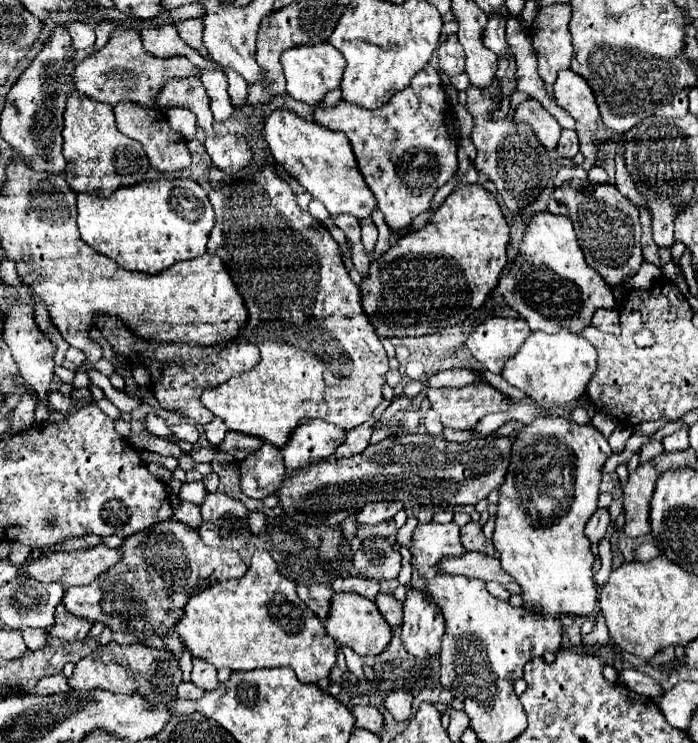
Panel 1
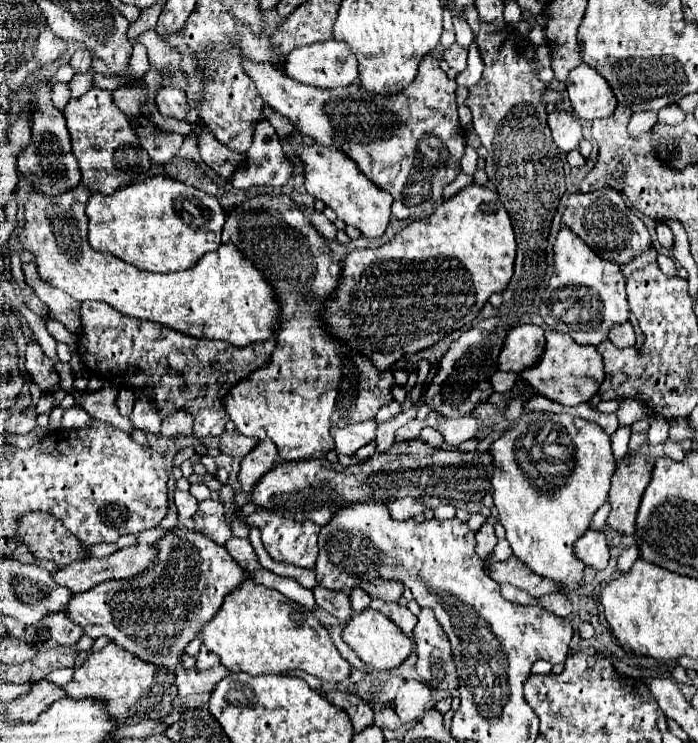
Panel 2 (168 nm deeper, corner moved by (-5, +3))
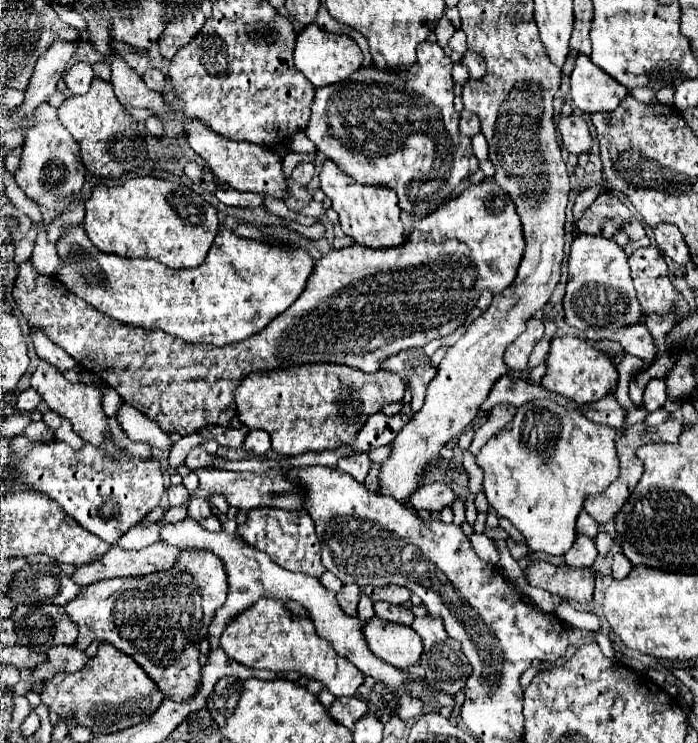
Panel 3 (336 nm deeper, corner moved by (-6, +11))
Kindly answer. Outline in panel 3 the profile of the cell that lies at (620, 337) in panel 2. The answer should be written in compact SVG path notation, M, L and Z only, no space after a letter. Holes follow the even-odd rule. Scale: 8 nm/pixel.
M629 325L627 329L615 331L588 329L585 336L588 339L611 340L619 343L629 355L639 357L645 367L651 367L655 363L655 357L657 357L657 351L659 351L655 339L651 337L651 333L647 331L645 325Z

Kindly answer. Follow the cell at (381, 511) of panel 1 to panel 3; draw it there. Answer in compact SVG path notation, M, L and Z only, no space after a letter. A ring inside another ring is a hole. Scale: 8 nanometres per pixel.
M427 483L423 485L423 489L419 489L419 493L415 493L409 507L415 507L417 511L441 511L443 507L451 507L455 499L457 495L447 483Z

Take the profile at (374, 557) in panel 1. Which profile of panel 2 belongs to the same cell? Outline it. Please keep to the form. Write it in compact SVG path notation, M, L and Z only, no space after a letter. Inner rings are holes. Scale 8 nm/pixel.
M376 577L372 581L364 579L360 583L360 587L366 593L370 593L370 597L378 597L378 599L384 599L384 601L398 601L398 597L404 591L404 585L400 581L390 581L390 579L384 579L384 577Z

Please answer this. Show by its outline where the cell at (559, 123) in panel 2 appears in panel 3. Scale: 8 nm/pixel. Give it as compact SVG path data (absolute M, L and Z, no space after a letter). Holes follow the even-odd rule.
M579 115L561 117L559 131L561 131L563 145L565 145L565 149L569 153L573 153L573 155L589 153L589 149L591 149L591 135L589 135L589 127L587 127L583 117L579 117Z

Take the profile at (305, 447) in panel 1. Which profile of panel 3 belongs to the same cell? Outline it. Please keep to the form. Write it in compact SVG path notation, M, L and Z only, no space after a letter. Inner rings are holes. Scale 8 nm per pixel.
M375 413L367 419L367 425L359 431L359 437L355 437L355 449L357 451L371 451L383 445L389 445L397 433L407 425L409 417L403 413L395 415L385 415L385 413Z

